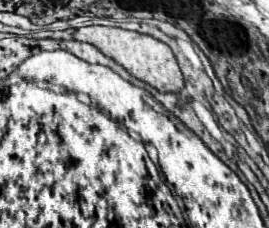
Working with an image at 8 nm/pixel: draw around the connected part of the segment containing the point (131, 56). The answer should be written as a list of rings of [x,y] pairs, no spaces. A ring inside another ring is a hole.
[[[88,26],[88,28],[78,28],[78,30],[48,32],[48,38],[54,38],[54,40],[80,40],[80,42],[94,44],[102,54],[106,54],[108,58],[122,64],[132,76],[136,76],[138,80],[154,86],[160,92],[180,92],[182,86],[184,86],[184,78],[182,78],[182,72],[178,68],[178,62],[176,62],[172,50],[164,42],[160,42],[160,40],[148,36],[148,34],[122,30],[122,28],[112,28],[112,26]]]

